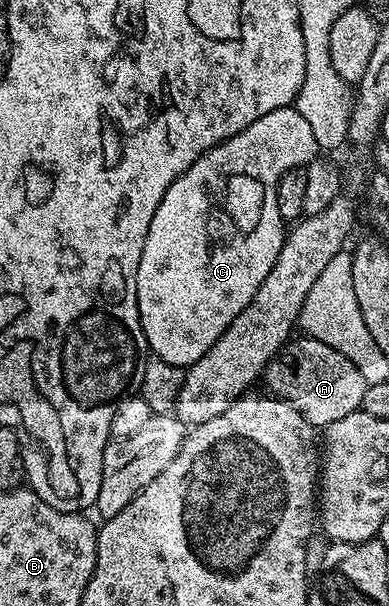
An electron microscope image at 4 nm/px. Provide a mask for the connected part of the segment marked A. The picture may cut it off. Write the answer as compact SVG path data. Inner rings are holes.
M299 335L288 340L283 348L267 364L265 380L272 394L288 401L309 424L325 427L345 415L353 415L363 408L367 380L357 367L341 351L329 347L306 335ZM296 340L296 341L295 341Z

